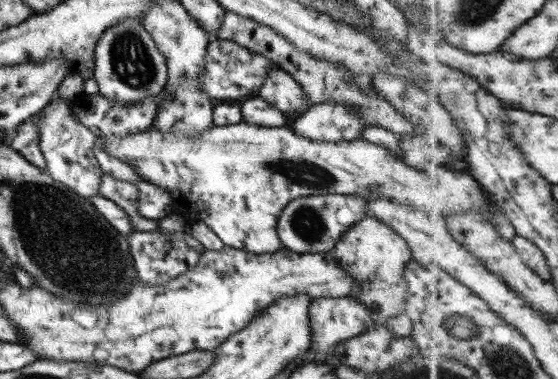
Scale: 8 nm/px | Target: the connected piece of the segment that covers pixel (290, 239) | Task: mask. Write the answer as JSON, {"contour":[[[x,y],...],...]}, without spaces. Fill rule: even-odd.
{"contour":[[[325,194],[297,197],[285,205],[276,222],[280,244],[291,252],[317,254],[332,252],[334,243],[350,227],[370,214],[368,204],[357,195]]]}

